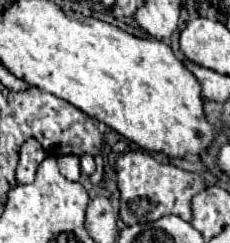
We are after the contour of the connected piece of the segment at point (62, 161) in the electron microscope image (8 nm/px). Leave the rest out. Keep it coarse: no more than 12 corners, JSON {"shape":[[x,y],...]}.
{"shape":[[58,157],[60,173],[70,181],[80,179],[80,159]]}

